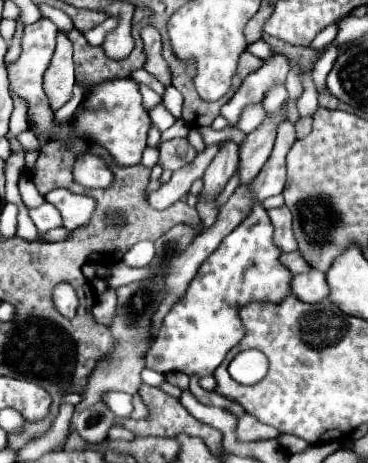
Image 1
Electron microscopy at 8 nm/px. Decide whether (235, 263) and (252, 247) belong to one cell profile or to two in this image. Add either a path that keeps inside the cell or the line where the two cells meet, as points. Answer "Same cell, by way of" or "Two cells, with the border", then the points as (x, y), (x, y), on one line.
Same cell, by way of (244, 256)

